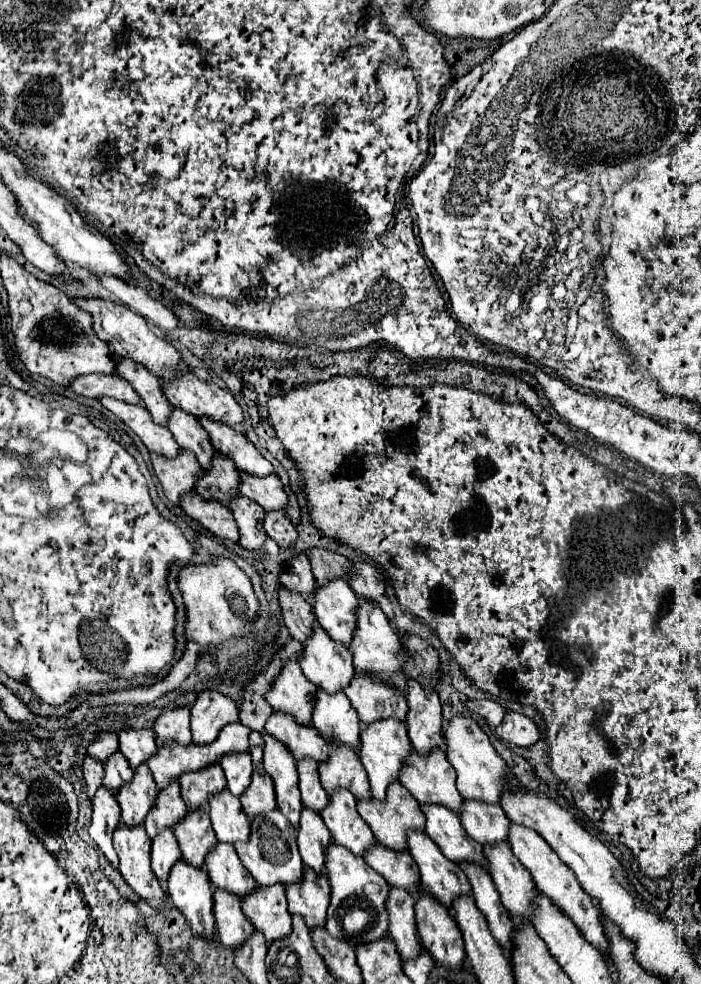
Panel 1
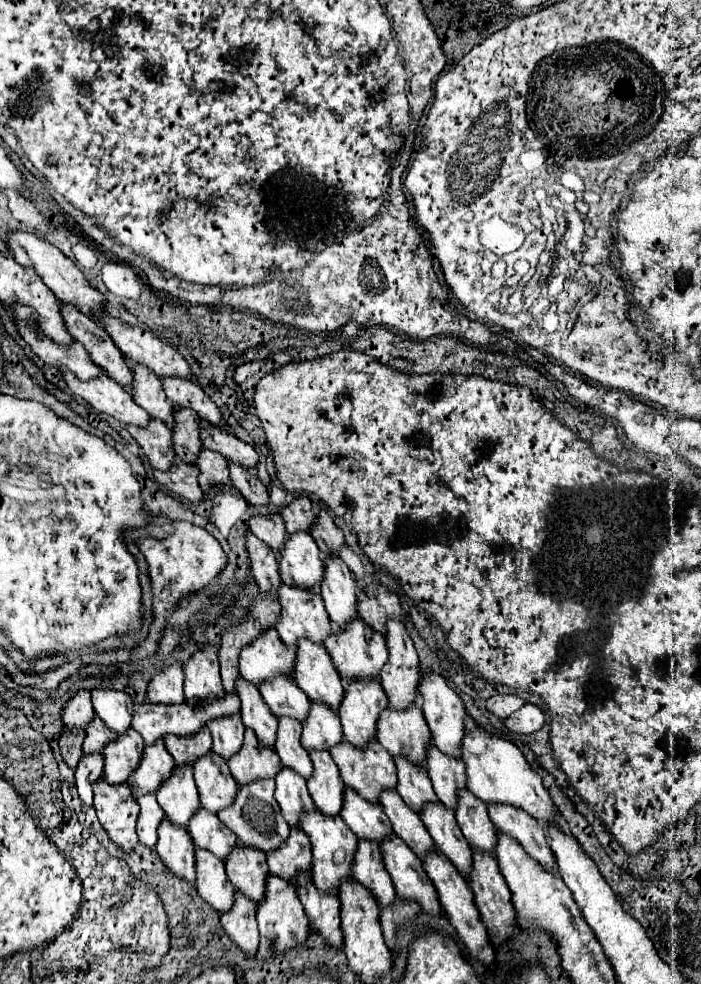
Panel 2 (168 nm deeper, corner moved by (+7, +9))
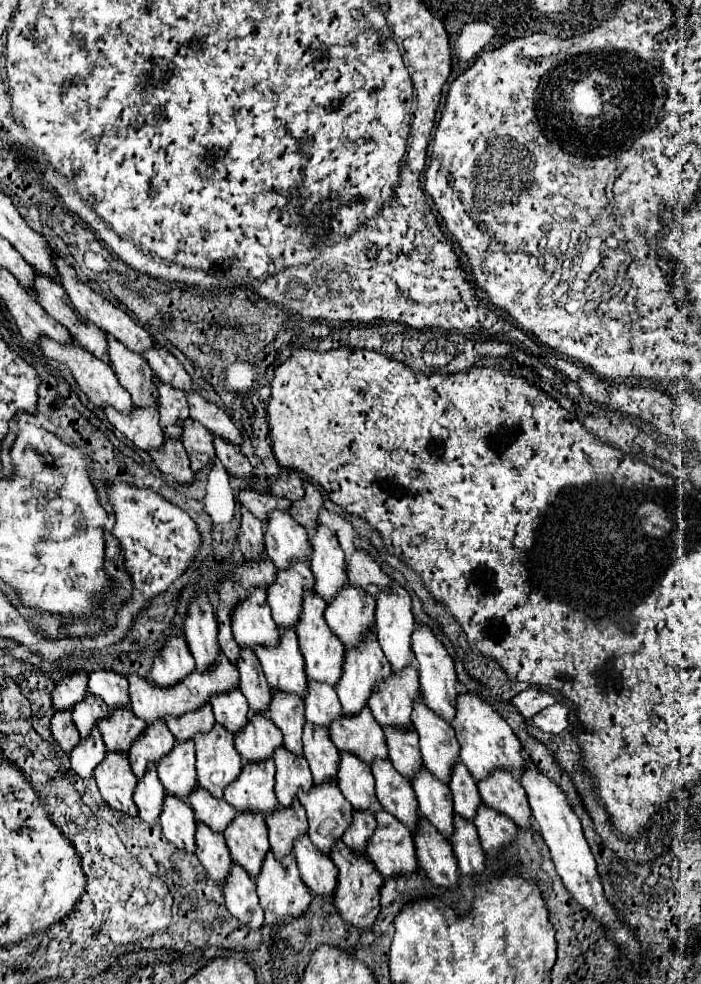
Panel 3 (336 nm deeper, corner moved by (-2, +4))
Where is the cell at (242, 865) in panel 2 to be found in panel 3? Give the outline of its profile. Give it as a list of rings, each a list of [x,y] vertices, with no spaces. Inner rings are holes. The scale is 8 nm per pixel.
[[[235,817],[231,827],[225,833],[227,847],[231,851],[233,863],[241,865],[249,877],[257,877],[261,873],[263,859],[269,851],[267,825],[263,817]]]

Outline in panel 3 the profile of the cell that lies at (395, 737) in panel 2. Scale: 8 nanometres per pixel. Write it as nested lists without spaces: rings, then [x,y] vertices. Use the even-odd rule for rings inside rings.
[[[411,665],[401,673],[393,673],[391,681],[377,685],[371,695],[369,709],[381,727],[411,731],[411,713],[419,695],[419,675]]]

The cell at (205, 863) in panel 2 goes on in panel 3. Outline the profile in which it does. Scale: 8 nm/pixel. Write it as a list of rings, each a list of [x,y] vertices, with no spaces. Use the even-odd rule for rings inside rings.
[[[197,825],[197,835],[195,835],[195,841],[197,841],[197,859],[199,863],[205,867],[207,875],[219,885],[223,887],[227,877],[229,877],[229,871],[231,871],[231,857],[227,853],[227,843],[223,837],[219,837],[219,833],[211,833],[211,829],[203,827],[203,825]]]

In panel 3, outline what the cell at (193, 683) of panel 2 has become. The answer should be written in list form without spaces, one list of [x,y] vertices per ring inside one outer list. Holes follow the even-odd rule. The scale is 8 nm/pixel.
[[[201,595],[187,613],[185,619],[185,639],[191,649],[191,655],[195,657],[197,671],[205,673],[209,671],[221,653],[219,641],[217,641],[217,617],[209,603],[207,595]]]

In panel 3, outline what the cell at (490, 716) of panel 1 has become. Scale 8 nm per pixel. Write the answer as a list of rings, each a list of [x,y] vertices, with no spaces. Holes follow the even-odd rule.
[[[531,687],[527,691],[521,691],[519,695],[511,697],[511,701],[509,701],[509,705],[515,707],[519,711],[519,715],[523,719],[527,719],[527,721],[535,713],[539,713],[539,709],[545,709],[547,705],[553,705],[553,703],[557,703],[557,699],[551,693],[547,693],[543,689],[537,689],[537,687]]]

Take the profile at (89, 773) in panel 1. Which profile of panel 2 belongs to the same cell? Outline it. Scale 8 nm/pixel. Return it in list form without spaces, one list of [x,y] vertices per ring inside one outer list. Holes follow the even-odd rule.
[[[62,728],[60,734],[60,754],[64,758],[64,762],[74,770],[78,760],[82,758],[82,740],[84,740],[84,732],[74,732],[74,728]]]

